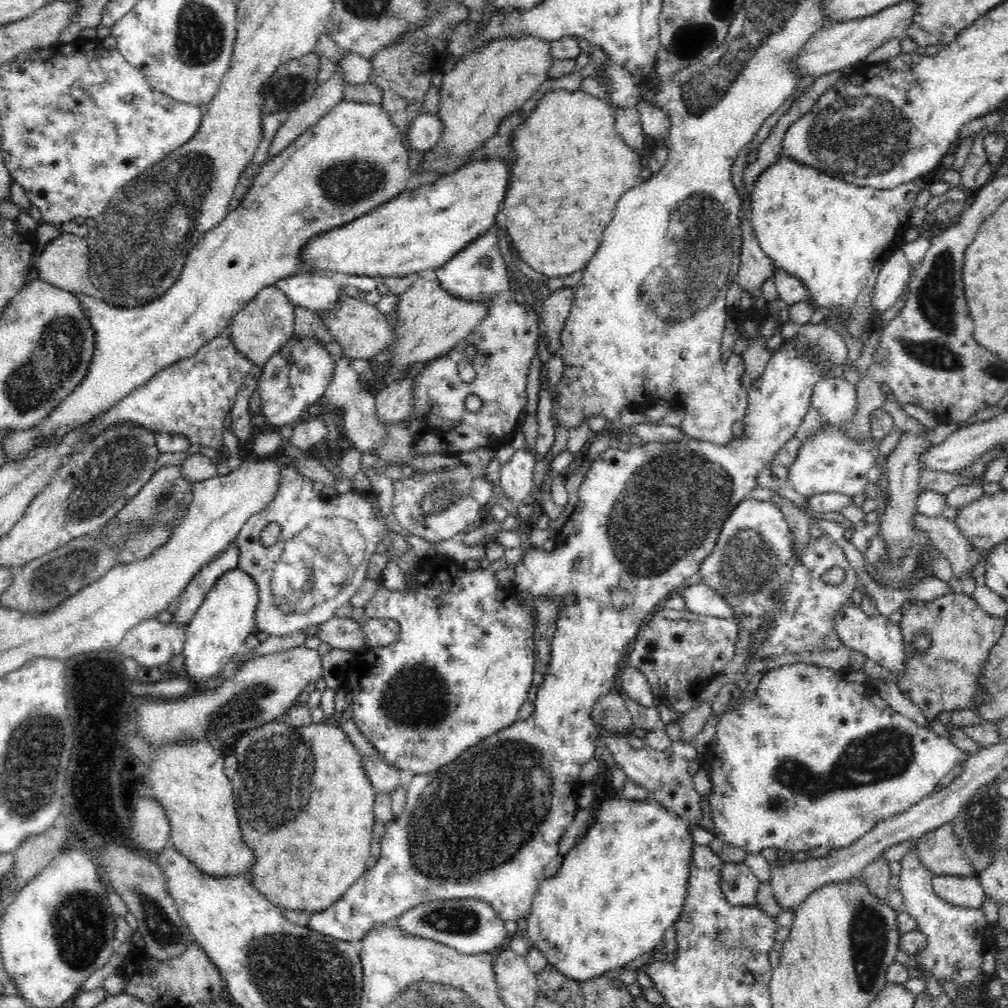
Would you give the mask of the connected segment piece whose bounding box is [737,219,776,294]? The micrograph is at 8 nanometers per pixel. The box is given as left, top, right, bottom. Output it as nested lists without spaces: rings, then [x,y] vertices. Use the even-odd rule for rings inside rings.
[[[742,219],[742,246],[740,246],[740,266],[737,272],[737,282],[744,290],[754,294],[758,292],[766,280],[775,275],[776,268],[768,258],[758,239],[749,219]]]

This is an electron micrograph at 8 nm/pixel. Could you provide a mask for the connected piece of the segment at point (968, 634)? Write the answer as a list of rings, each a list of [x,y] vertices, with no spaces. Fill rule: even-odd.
[[[950,592],[944,596],[938,596],[930,602],[906,600],[903,604],[903,615],[899,623],[903,642],[905,643],[905,665],[903,671],[896,678],[899,689],[912,700],[914,705],[928,718],[936,718],[942,712],[952,713],[955,710],[971,709],[977,704],[976,694],[980,692],[978,682],[982,680],[982,668],[986,664],[986,658],[990,654],[990,648],[998,642],[1006,626],[1004,617],[989,615],[973,599],[964,592]],[[920,632],[930,635],[930,648],[926,650],[913,650],[911,642]]]

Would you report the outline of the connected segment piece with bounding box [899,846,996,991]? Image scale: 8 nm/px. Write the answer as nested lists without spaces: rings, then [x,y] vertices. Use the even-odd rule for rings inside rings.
[[[914,846],[906,852],[900,863],[902,869],[899,875],[899,890],[903,896],[904,910],[914,918],[918,926],[917,930],[926,935],[926,939],[928,939],[926,950],[922,950],[915,955],[914,964],[918,966],[920,972],[924,973],[924,976],[934,978],[936,981],[952,981],[962,991],[968,991],[971,985],[986,986],[989,979],[993,978],[995,974],[996,954],[992,954],[992,950],[988,948],[994,946],[995,943],[993,939],[994,925],[986,921],[982,908],[955,906],[953,903],[946,902],[938,897],[932,886],[932,879],[935,874],[922,866]]]

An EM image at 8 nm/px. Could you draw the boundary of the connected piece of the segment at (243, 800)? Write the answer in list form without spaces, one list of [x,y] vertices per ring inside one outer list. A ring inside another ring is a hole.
[[[283,720],[270,721],[257,729],[245,731],[235,745],[235,756],[238,759],[238,772],[231,778],[233,793],[235,798],[235,808],[243,841],[254,850],[256,862],[249,870],[249,880],[253,887],[270,900],[276,906],[282,906],[286,910],[308,911],[317,913],[334,905],[342,894],[354,884],[363,874],[366,874],[366,862],[370,858],[370,848],[372,846],[372,826],[374,826],[375,814],[373,811],[376,791],[371,785],[369,778],[365,775],[362,755],[354,747],[346,733],[338,726],[328,722],[312,723],[308,726],[288,726]],[[290,850],[288,858],[282,858],[282,852]]]

